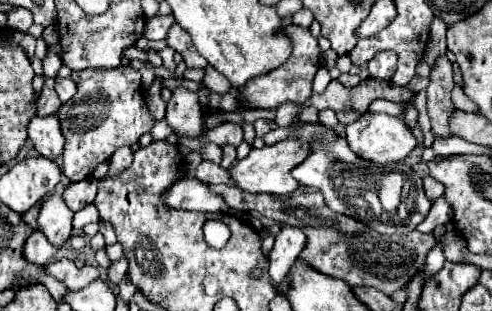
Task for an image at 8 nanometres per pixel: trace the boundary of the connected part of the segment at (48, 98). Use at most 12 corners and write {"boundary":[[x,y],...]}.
{"boundary":[[45,79],[37,115],[55,113],[61,101],[55,79]]}

